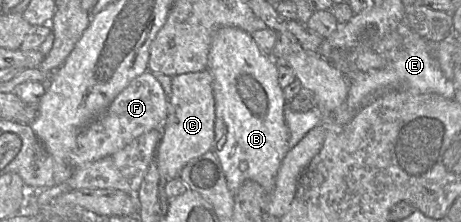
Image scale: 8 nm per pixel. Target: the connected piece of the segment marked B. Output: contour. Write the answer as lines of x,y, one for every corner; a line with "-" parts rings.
221,27
212,39
207,70
212,76
215,100
214,141
212,151
220,162
227,187
235,195
241,185
252,180
270,194
283,158
289,151
289,131
285,123
286,101
278,83
278,63
262,54
251,34
237,27

